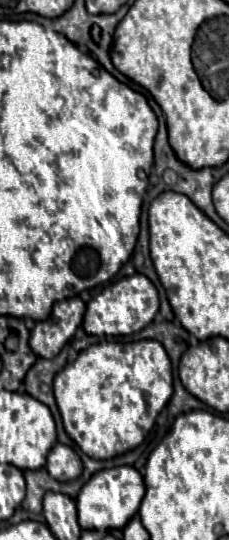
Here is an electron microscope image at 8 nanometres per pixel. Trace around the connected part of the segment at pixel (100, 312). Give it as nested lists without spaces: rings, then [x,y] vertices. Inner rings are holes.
[[[143,274],[127,276],[115,284],[105,286],[97,296],[87,302],[83,328],[93,336],[125,336],[145,328],[159,312],[159,294],[153,282]]]

